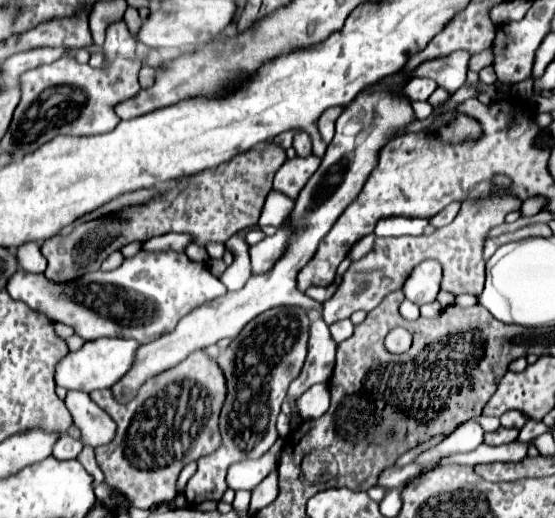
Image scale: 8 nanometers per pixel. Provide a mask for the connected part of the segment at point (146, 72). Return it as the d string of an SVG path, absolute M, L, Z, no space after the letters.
M143 65L141 71L139 71L139 83L141 83L143 89L151 87L155 83L155 69L149 67L149 65Z

